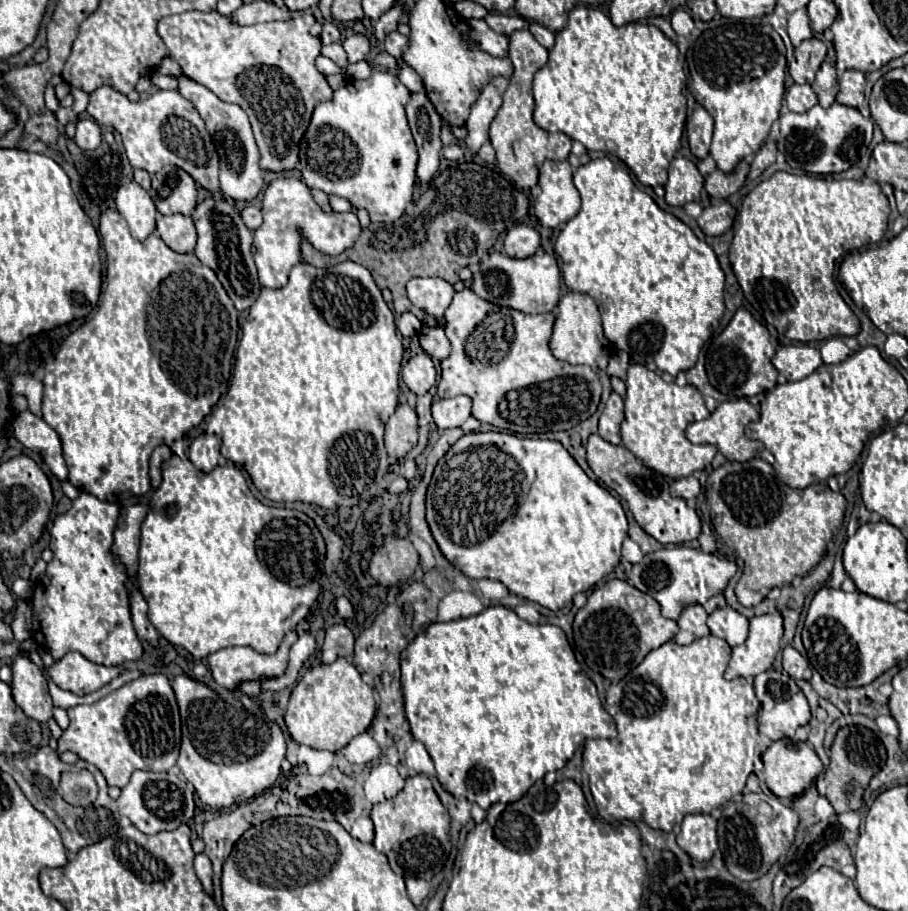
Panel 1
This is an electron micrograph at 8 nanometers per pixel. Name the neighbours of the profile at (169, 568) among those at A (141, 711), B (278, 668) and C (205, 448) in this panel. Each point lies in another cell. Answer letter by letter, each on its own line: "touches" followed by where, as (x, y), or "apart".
A: apart
B: touches (251, 647)
C: touches (200, 469)

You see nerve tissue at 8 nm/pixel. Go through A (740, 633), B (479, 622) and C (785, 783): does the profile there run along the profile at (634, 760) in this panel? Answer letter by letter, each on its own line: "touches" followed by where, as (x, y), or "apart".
A: touches (721, 639)
B: touches (615, 728)
C: touches (764, 751)

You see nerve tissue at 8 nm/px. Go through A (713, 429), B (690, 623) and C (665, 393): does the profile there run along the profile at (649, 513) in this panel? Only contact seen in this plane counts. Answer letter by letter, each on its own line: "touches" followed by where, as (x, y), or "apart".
A: apart
B: apart
C: touches (643, 463)

